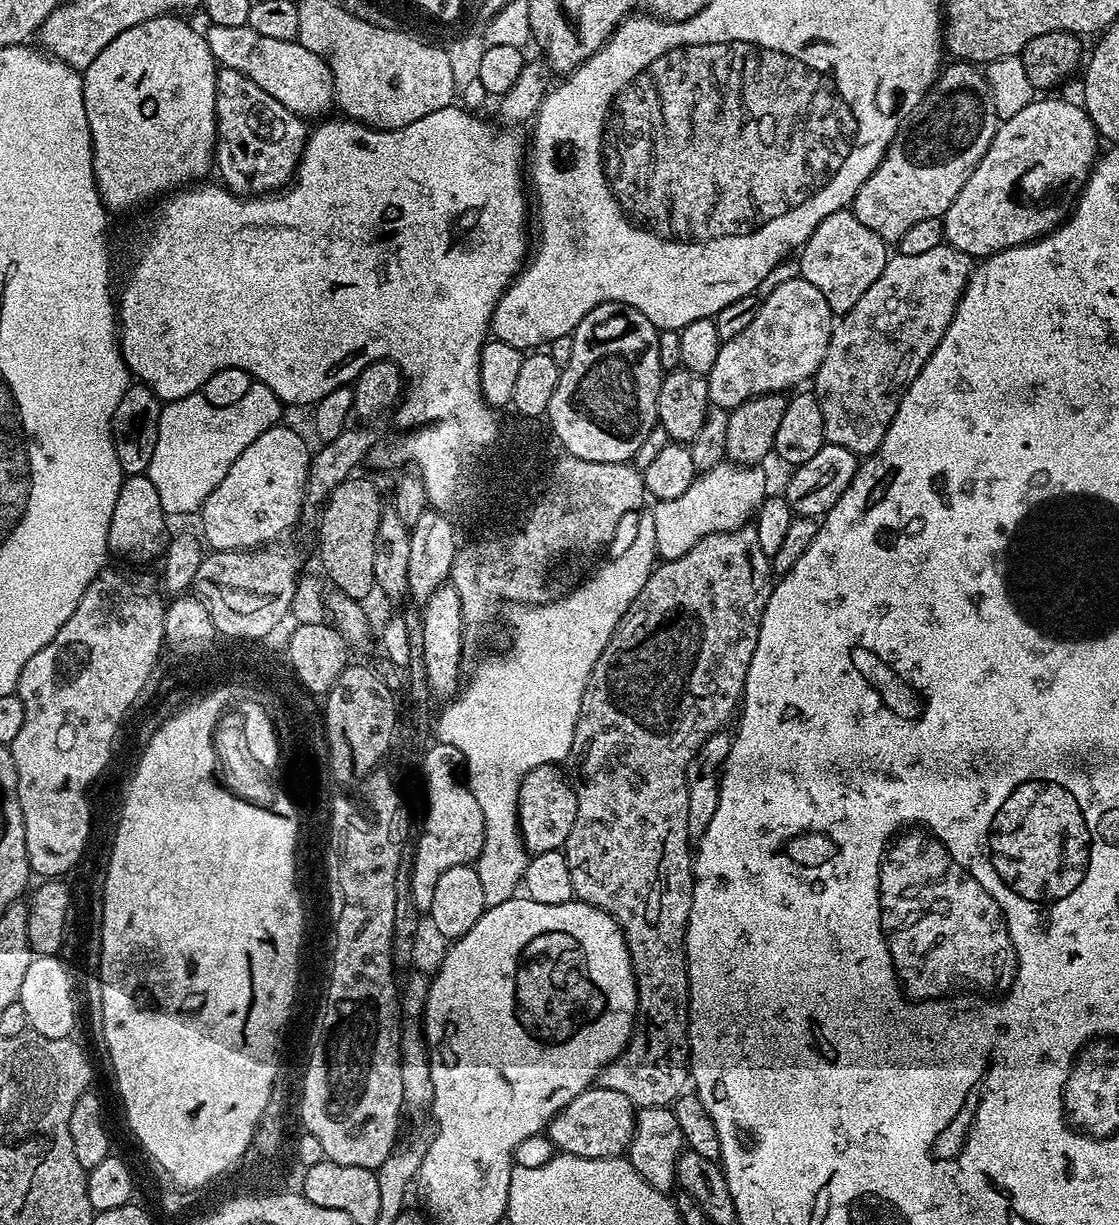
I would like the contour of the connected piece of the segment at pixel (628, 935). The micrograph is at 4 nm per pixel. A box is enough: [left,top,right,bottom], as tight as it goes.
[563,522,774,1108]

